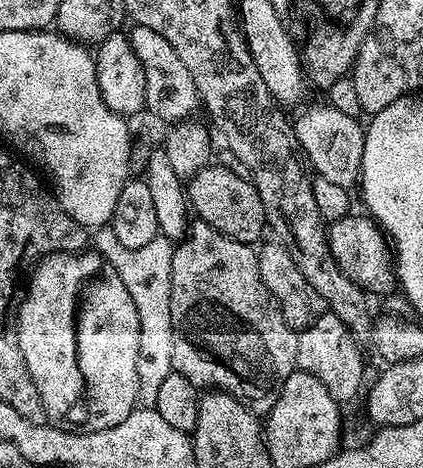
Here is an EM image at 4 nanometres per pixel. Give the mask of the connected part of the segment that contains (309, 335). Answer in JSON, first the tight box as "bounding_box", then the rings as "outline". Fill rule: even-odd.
{"bounding_box":[296,314,366,406],"outline":[[[331,314],[319,316],[310,327],[303,329],[297,335],[298,354],[296,367],[306,374],[314,374],[326,390],[330,390],[330,398],[344,406],[347,400],[352,400],[362,392],[362,374],[366,367],[364,356],[360,353],[361,341],[357,340],[348,327]]]}

